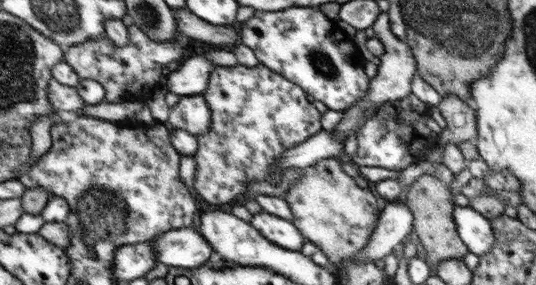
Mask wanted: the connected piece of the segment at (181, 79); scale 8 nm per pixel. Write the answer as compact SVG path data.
M192 56L178 69L169 73L168 90L181 97L203 95L209 89L212 73L218 68L215 62L205 56Z

